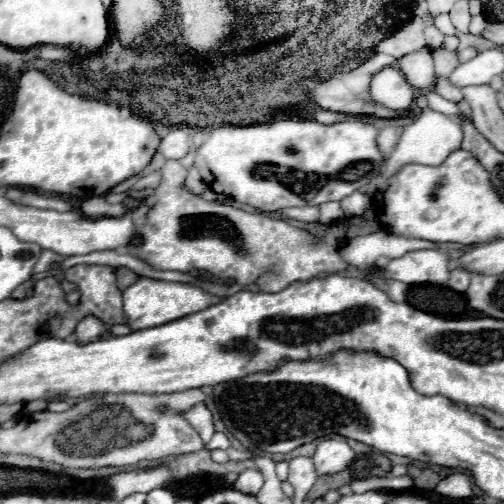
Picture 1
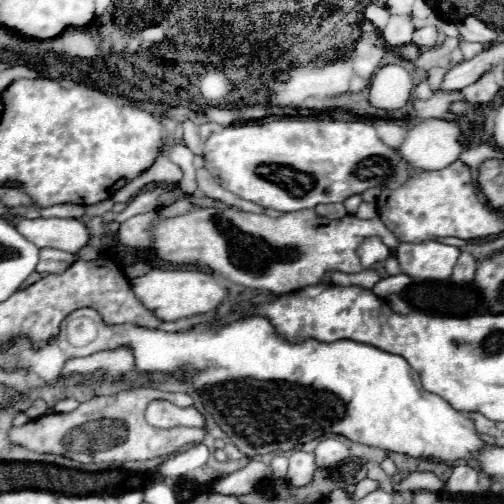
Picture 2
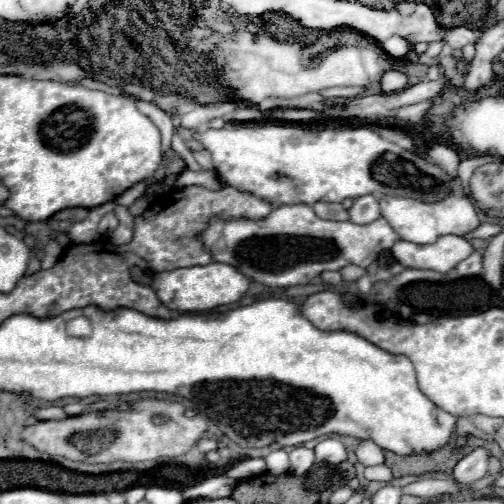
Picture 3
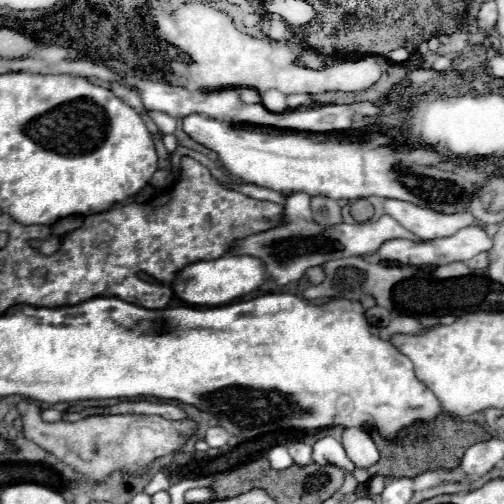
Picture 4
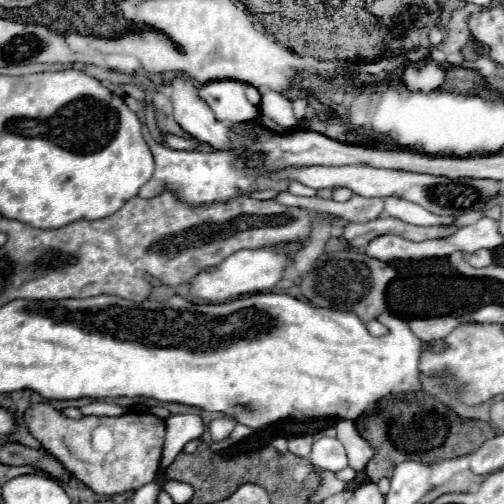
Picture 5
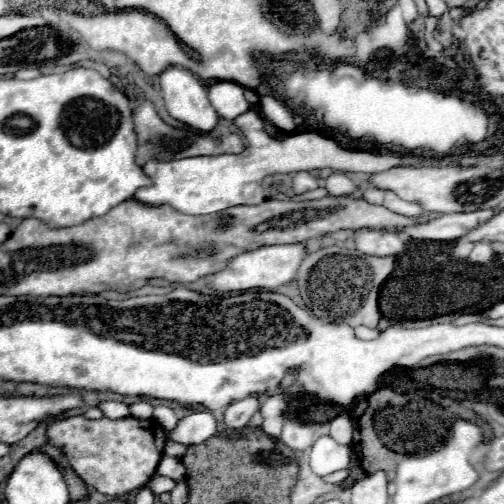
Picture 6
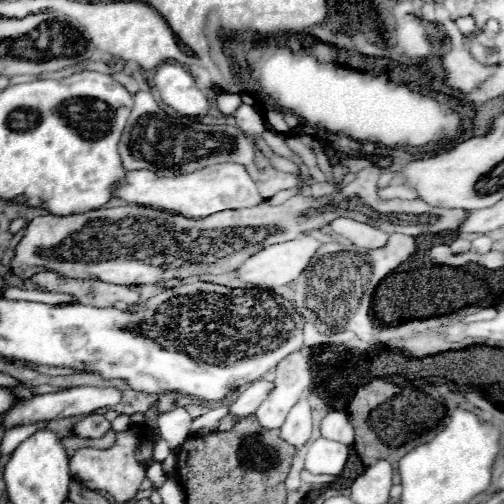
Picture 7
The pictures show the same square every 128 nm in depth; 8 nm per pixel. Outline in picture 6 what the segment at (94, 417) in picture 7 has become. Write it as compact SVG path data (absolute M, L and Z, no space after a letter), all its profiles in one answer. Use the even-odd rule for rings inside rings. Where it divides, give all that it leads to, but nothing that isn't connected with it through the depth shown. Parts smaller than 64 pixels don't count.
M84 416L60 418L48 426L48 438L54 446L60 446L68 458L72 470L92 488L108 496L124 496L144 486L164 454L166 434L154 420L122 418L122 420L88 420Z

